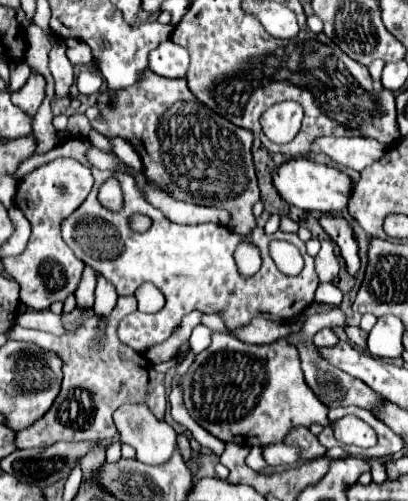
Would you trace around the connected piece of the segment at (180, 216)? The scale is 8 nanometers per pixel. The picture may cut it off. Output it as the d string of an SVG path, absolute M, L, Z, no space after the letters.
M131 172L139 184L139 188L143 188L147 192L147 200L157 206L159 210L163 210L163 214L167 218L171 218L173 222L179 224L201 224L201 222L217 222L221 226L229 224L231 214L227 210L221 208L213 208L213 206L197 206L197 204L187 204L181 200L175 200L173 196L169 196L167 192L159 192L159 190L151 190L145 186L143 182L143 174L141 172Z

